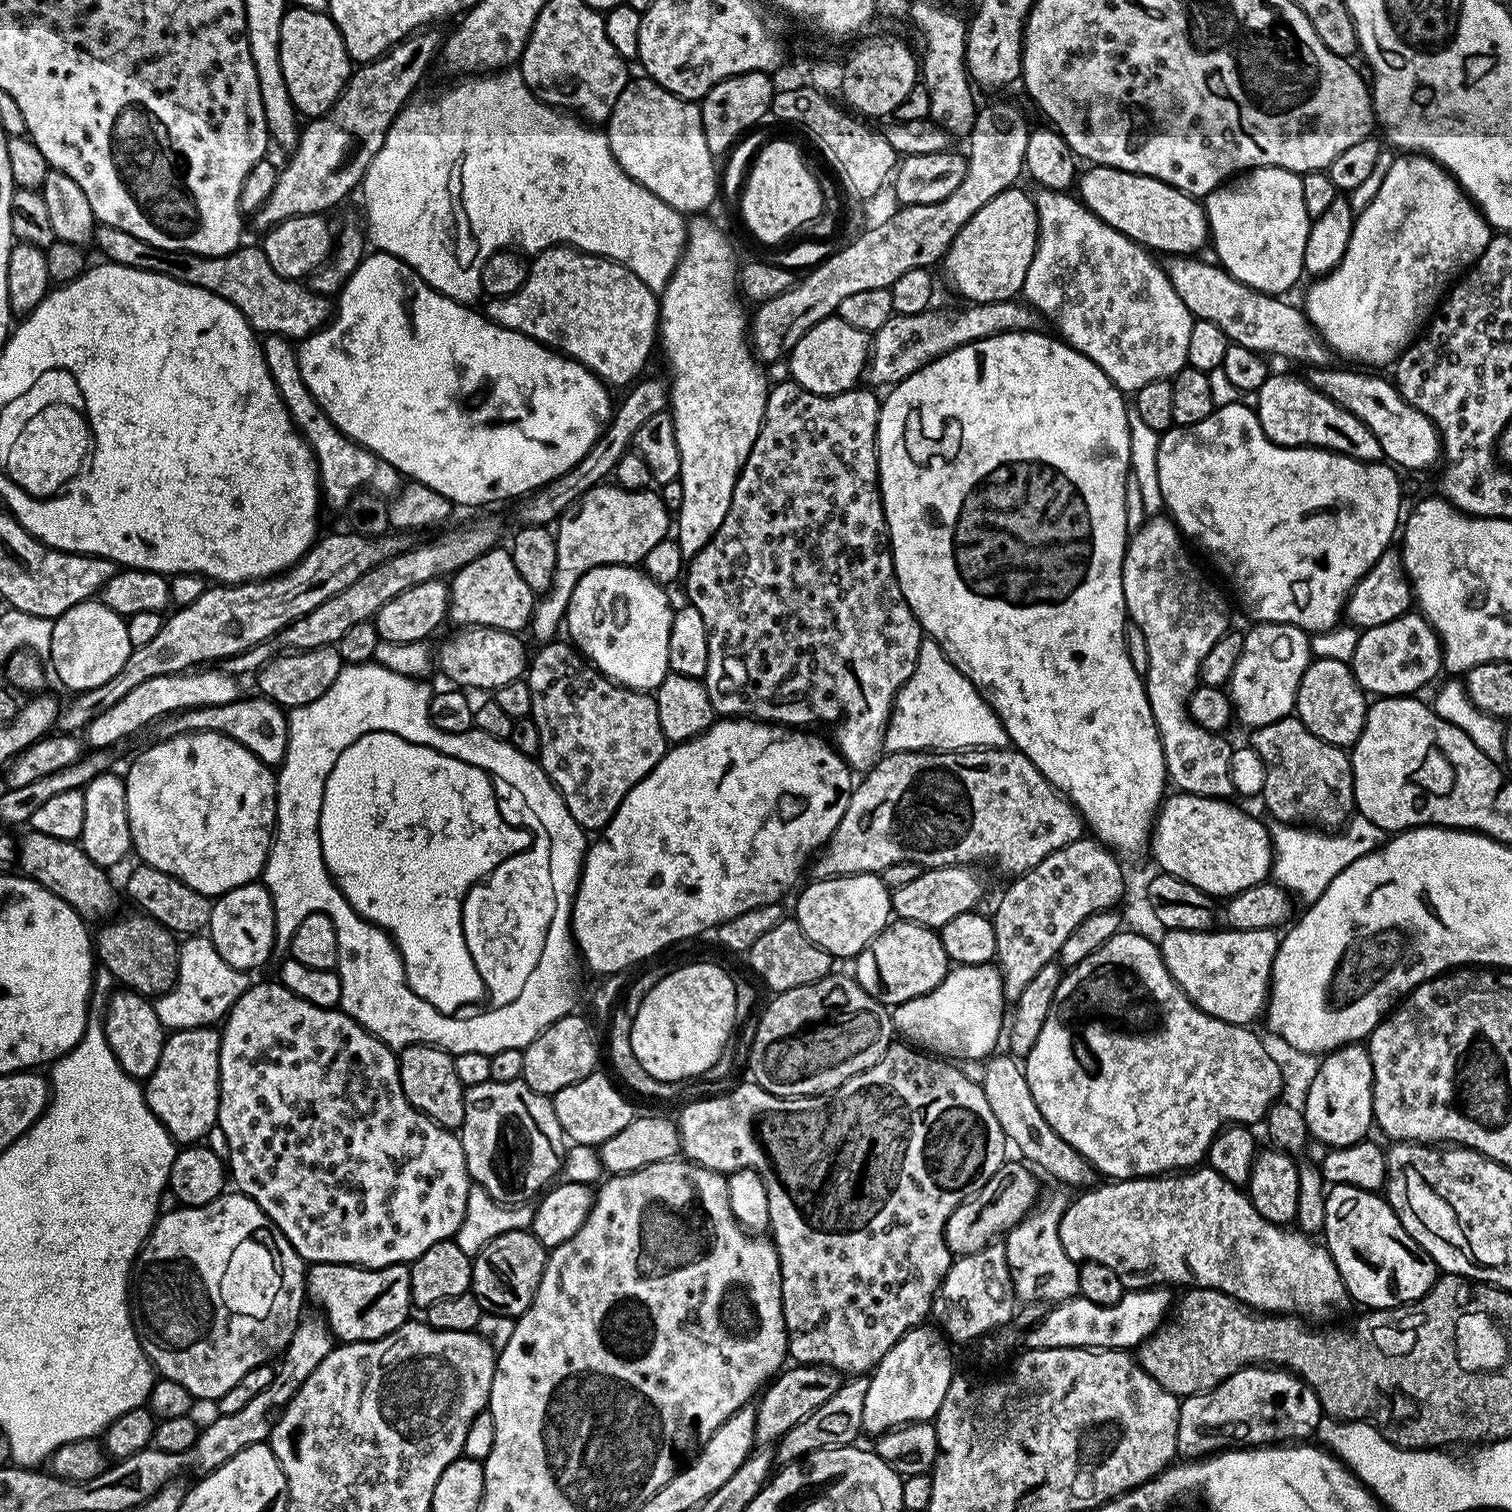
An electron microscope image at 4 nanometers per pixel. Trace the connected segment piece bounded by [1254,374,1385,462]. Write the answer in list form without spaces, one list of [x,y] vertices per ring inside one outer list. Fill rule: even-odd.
[[[1268,375],[1258,392],[1258,404],[1254,411],[1268,439],[1274,444],[1282,445],[1283,448],[1311,446],[1341,452],[1359,460],[1380,462],[1385,459],[1378,438],[1370,434],[1370,426],[1366,426],[1366,422],[1362,422],[1357,416],[1323,396],[1307,379]]]

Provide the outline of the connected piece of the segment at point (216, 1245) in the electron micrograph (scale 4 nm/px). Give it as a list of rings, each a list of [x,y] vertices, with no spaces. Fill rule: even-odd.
[[[239,1190],[225,1191],[224,1195],[206,1206],[197,1208],[181,1206],[173,1213],[157,1216],[155,1226],[144,1239],[144,1247],[140,1249],[140,1255],[132,1265],[130,1277],[132,1325],[136,1337],[140,1339],[142,1350],[147,1354],[153,1369],[163,1379],[178,1382],[178,1386],[186,1386],[188,1393],[197,1401],[219,1401],[220,1396],[226,1394],[226,1390],[230,1390],[234,1382],[240,1381],[245,1374],[250,1374],[250,1370],[269,1363],[273,1359],[271,1356],[279,1357],[291,1342],[294,1330],[300,1325],[301,1315],[305,1311],[304,1300],[306,1304],[306,1261],[296,1253],[294,1246],[290,1246],[290,1242],[284,1237],[282,1230],[274,1226],[272,1219]]]

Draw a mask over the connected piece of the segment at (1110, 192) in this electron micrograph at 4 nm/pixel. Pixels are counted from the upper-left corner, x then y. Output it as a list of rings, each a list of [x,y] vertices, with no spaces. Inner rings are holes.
[[[1105,164],[1088,166],[1079,173],[1078,199],[1085,204],[1106,226],[1114,226],[1122,234],[1135,240],[1137,244],[1151,250],[1153,253],[1168,252],[1167,254],[1196,254],[1209,243],[1208,219],[1204,213],[1203,203],[1195,196],[1187,196],[1182,190],[1170,186],[1153,176],[1134,174],[1126,170],[1111,168]]]

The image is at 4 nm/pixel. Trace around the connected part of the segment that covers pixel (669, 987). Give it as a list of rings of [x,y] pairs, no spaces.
[[[700,960],[673,972],[665,971],[660,981],[646,992],[636,1016],[632,1017],[630,1046],[646,1074],[681,1082],[703,1072],[711,1073],[725,1055],[724,1047],[736,1027],[733,973]]]

